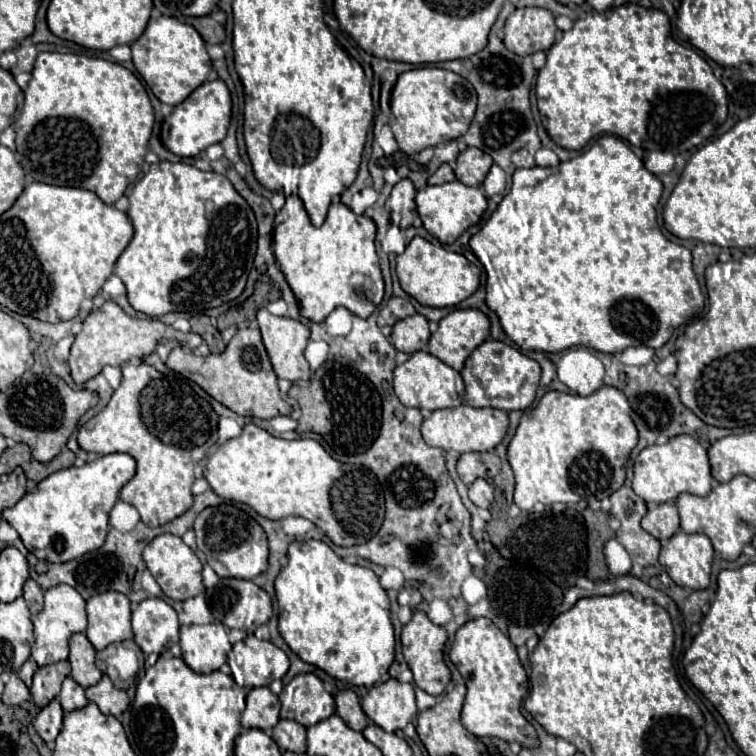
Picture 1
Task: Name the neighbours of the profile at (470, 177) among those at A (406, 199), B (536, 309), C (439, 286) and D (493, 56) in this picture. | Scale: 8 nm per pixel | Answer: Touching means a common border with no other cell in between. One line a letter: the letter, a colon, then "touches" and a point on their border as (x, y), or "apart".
A: apart
B: apart
C: apart
D: touches (482, 151)

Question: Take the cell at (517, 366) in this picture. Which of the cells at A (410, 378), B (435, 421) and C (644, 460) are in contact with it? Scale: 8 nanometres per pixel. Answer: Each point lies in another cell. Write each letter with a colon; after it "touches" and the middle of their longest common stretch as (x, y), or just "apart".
A: touches (463, 385)
B: touches (485, 407)
C: apart

